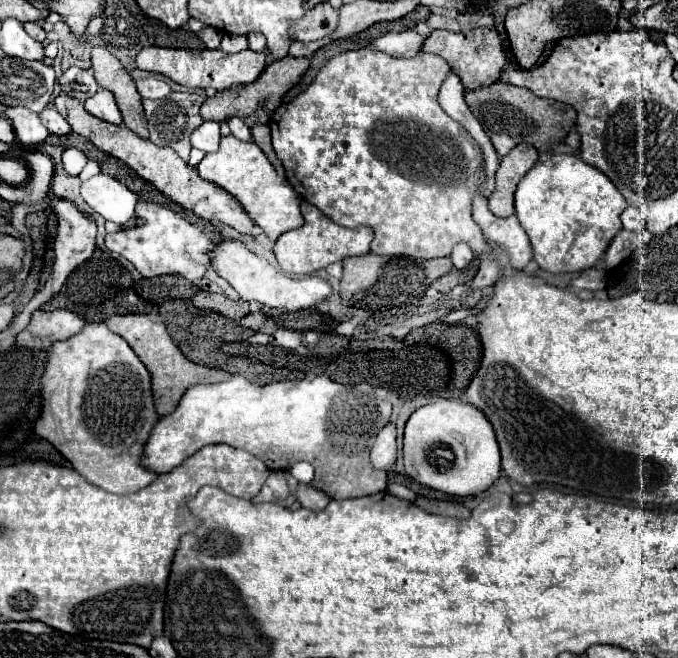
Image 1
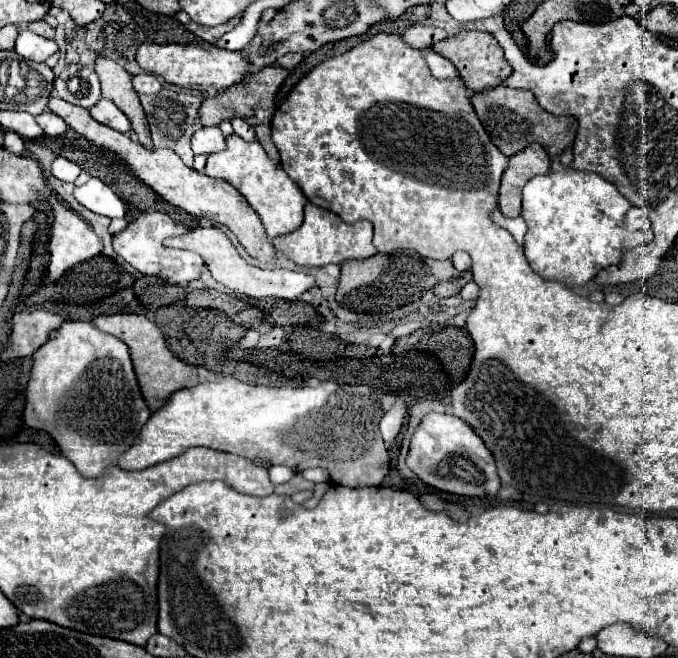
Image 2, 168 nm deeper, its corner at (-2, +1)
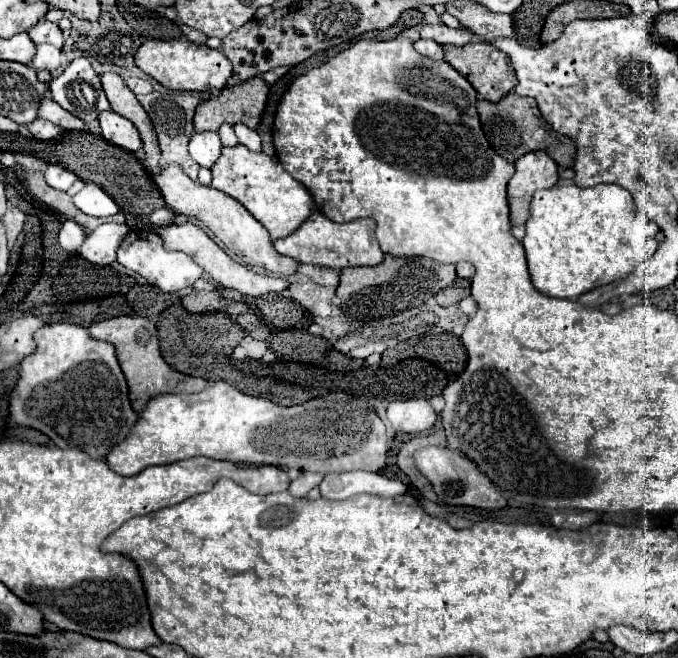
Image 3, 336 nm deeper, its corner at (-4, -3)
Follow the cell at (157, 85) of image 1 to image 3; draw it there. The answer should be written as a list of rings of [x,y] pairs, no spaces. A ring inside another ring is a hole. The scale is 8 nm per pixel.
[[[128,78],[126,84],[128,84],[128,88],[130,88],[136,96],[140,96],[140,94],[150,94],[150,92],[152,92],[152,84],[150,84],[148,80],[142,80],[142,78]]]

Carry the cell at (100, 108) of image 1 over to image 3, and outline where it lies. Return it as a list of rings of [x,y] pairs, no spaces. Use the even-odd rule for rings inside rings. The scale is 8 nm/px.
[[[112,110],[102,112],[98,116],[98,122],[102,128],[102,136],[108,142],[112,142],[124,150],[130,150],[130,152],[136,152],[138,148],[142,148],[142,140],[138,136],[136,126],[130,120],[122,118],[120,114],[116,114]]]

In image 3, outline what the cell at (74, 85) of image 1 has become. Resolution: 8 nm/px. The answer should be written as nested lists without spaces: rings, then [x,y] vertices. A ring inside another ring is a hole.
[[[86,58],[72,60],[70,66],[50,82],[50,92],[64,110],[88,124],[94,122],[102,110],[110,110],[100,78]]]

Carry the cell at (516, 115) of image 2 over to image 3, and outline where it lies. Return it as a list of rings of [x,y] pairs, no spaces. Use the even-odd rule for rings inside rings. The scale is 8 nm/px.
[[[506,94],[498,102],[480,100],[478,102],[478,116],[480,116],[482,130],[488,138],[488,142],[508,162],[516,162],[520,156],[524,156],[526,152],[532,152],[532,150],[544,150],[552,158],[556,158],[556,164],[562,168],[570,168],[574,164],[574,156],[576,156],[574,140],[564,136],[564,134],[554,132],[544,122],[534,98],[522,98],[518,94]]]

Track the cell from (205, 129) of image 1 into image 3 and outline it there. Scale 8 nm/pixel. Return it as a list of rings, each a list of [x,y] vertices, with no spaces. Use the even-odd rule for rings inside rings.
[[[200,132],[194,134],[190,140],[190,156],[204,168],[212,168],[212,164],[218,160],[222,144],[218,132]]]

